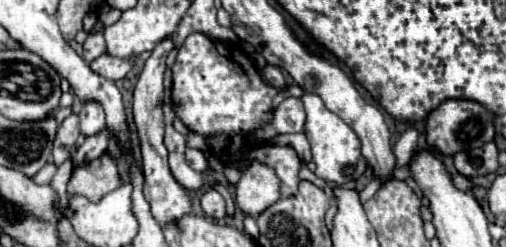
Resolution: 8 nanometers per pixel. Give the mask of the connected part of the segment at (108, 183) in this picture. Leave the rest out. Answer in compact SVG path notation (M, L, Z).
M103 154L101 158L89 162L83 168L77 168L71 174L67 194L79 194L89 198L91 202L97 202L107 192L115 190L119 184L121 184L121 176L117 170L117 160Z

